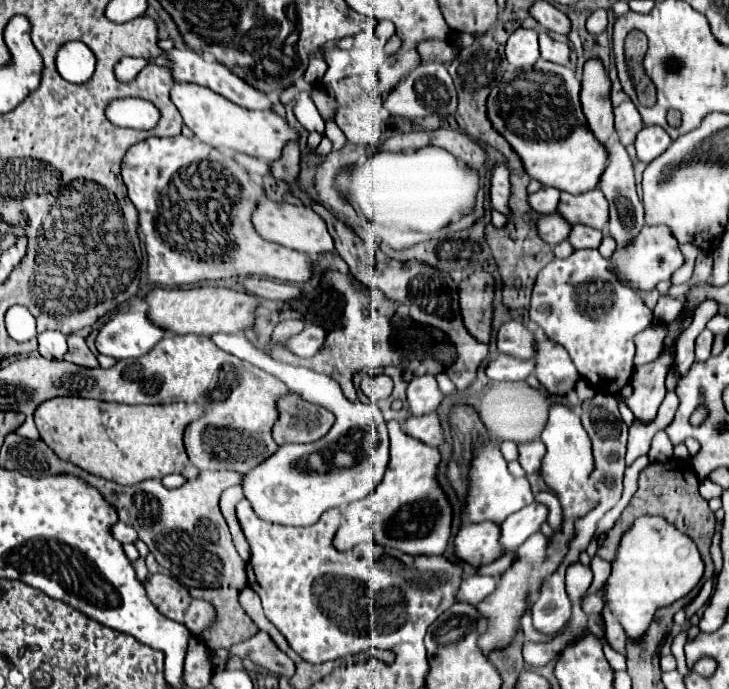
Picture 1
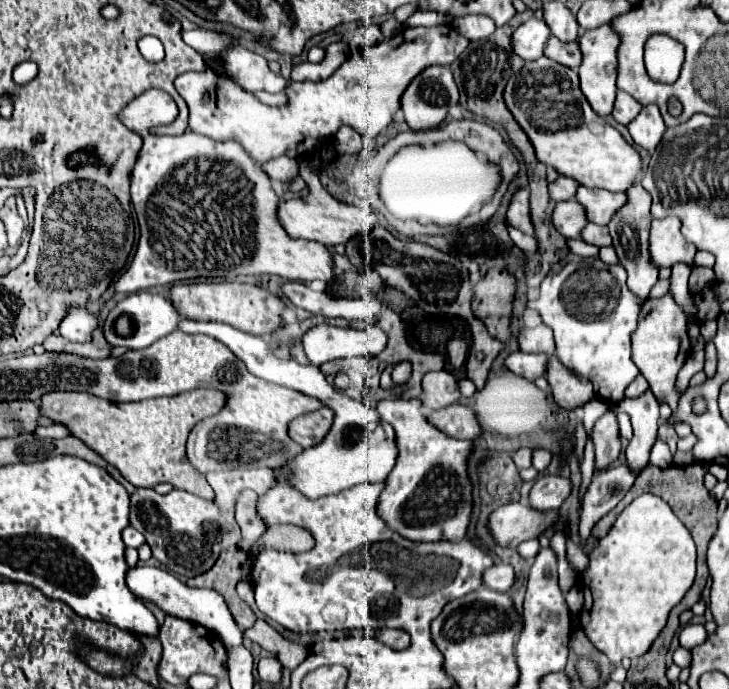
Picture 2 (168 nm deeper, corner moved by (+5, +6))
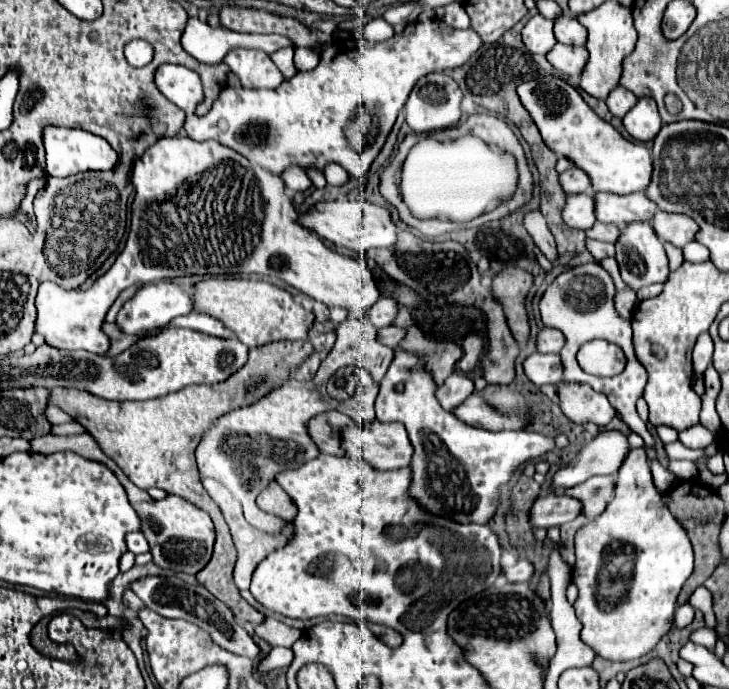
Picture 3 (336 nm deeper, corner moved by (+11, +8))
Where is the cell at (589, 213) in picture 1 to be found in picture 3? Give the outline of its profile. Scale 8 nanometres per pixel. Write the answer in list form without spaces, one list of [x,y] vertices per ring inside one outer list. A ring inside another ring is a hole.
[[[595,193],[597,199],[597,221],[615,223],[627,227],[629,223],[647,223],[653,219],[657,205],[645,193],[633,195],[609,195]]]

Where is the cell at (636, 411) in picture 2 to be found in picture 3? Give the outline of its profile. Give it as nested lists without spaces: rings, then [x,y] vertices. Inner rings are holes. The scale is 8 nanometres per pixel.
[[[645,449],[629,451],[629,459],[625,459],[619,471],[615,497],[599,517],[591,519],[577,531],[575,555],[577,563],[573,569],[573,583],[579,589],[579,597],[573,607],[583,623],[581,641],[609,661],[629,661],[647,655],[673,625],[677,595],[693,573],[693,549],[685,529],[675,521],[663,503],[659,489],[653,485]],[[611,541],[633,545],[635,569],[627,597],[615,609],[605,613],[595,601],[595,591],[601,557]]]

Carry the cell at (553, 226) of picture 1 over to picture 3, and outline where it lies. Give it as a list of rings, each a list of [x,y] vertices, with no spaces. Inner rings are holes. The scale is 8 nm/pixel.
[[[591,193],[569,195],[563,215],[565,215],[565,223],[569,223],[569,227],[591,229],[593,223],[597,221],[597,217],[595,217],[595,199],[593,199],[593,195],[591,195]]]

